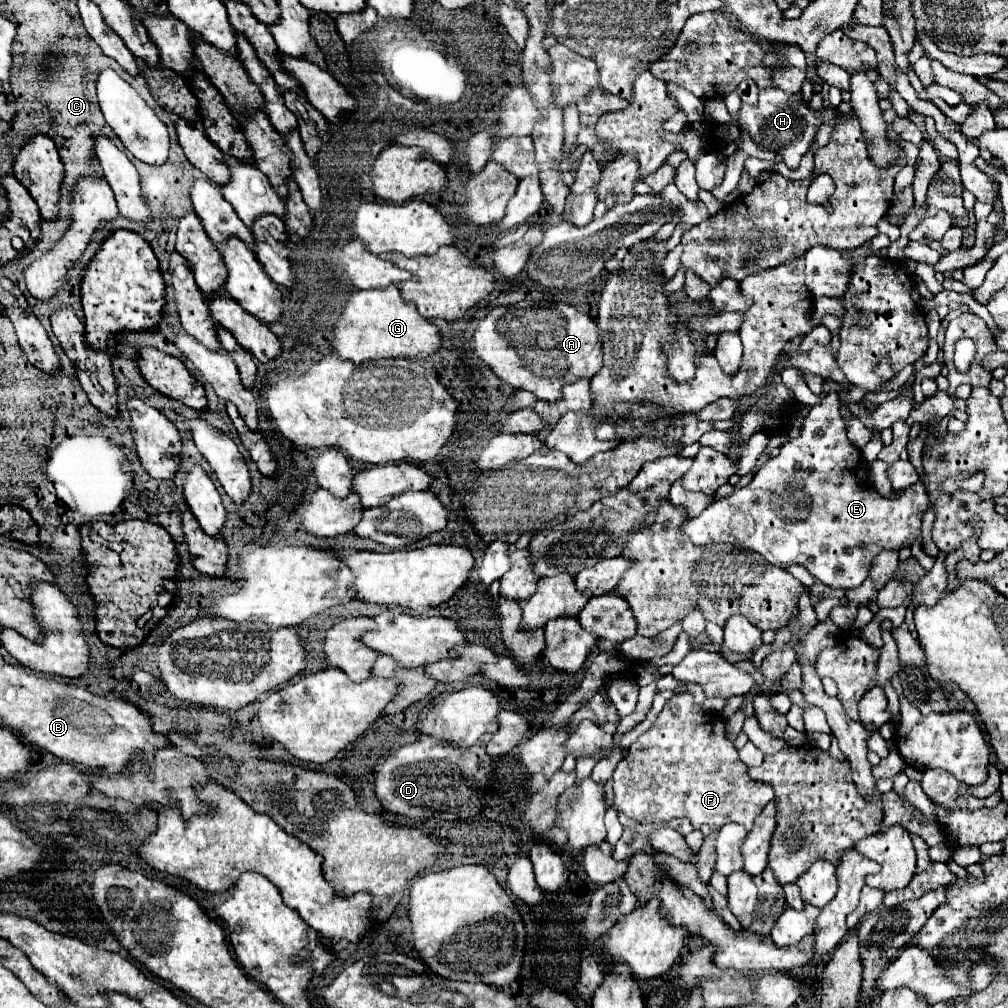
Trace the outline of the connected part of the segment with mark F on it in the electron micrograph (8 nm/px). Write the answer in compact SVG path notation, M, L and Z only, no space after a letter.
M675 693L659 713L655 725L631 745L627 757L613 773L613 791L613 805L637 821L669 821L675 817L685 817L695 829L701 825L725 825L735 821L747 831L753 827L753 821L763 807L775 797L771 785L749 777L749 767L739 759L735 743L727 739L725 719L717 713L703 711L701 705L693 703L689 693Z

